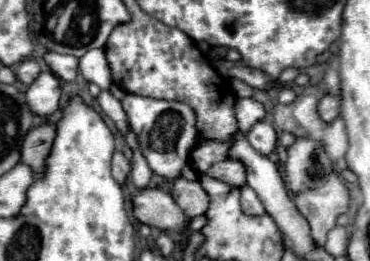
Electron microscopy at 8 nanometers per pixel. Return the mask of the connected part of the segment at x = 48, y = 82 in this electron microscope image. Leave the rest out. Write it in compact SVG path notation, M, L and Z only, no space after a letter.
M42 70L26 90L26 102L34 114L50 116L60 104L60 80L50 70Z

